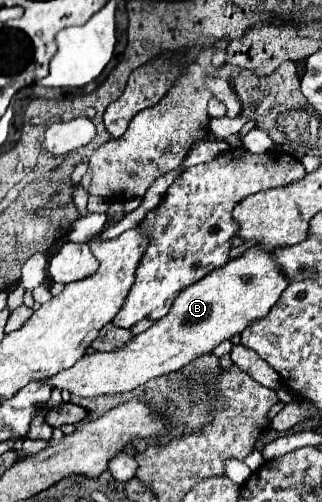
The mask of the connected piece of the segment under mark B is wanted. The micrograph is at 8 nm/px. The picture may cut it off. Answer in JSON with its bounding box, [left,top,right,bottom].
[47,249,289,397]

